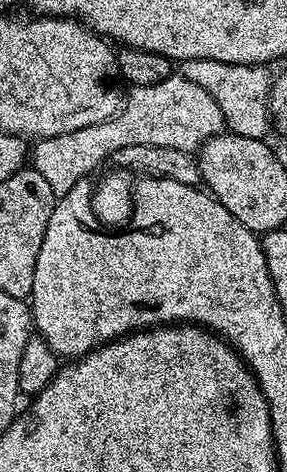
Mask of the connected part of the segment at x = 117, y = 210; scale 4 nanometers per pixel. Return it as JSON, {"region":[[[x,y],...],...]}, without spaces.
{"region":[[[136,144],[132,148],[120,148],[120,152],[114,154],[112,162],[113,165],[118,165],[122,170],[110,170],[98,183],[95,181],[90,195],[94,215],[103,224],[111,228],[121,228],[129,223],[132,209],[132,181],[130,182],[130,174],[176,180],[176,184],[188,184],[189,186],[198,186],[202,182],[202,174],[198,170],[198,161],[189,150]]]}

